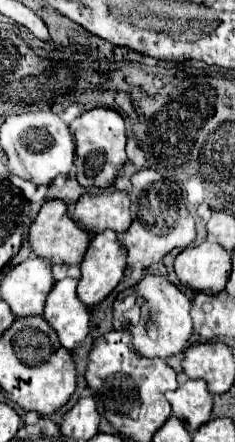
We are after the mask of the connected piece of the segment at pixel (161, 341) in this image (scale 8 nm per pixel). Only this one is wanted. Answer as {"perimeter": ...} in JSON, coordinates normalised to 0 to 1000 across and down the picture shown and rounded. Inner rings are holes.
{"perimeter":[[[626,620],[591,643],[498,665],[481,688],[481,742],[549,747],[566,787],[617,810],[719,810],[787,792],[796,769],[821,751],[813,729],[813,679],[762,661],[711,629]]]}

